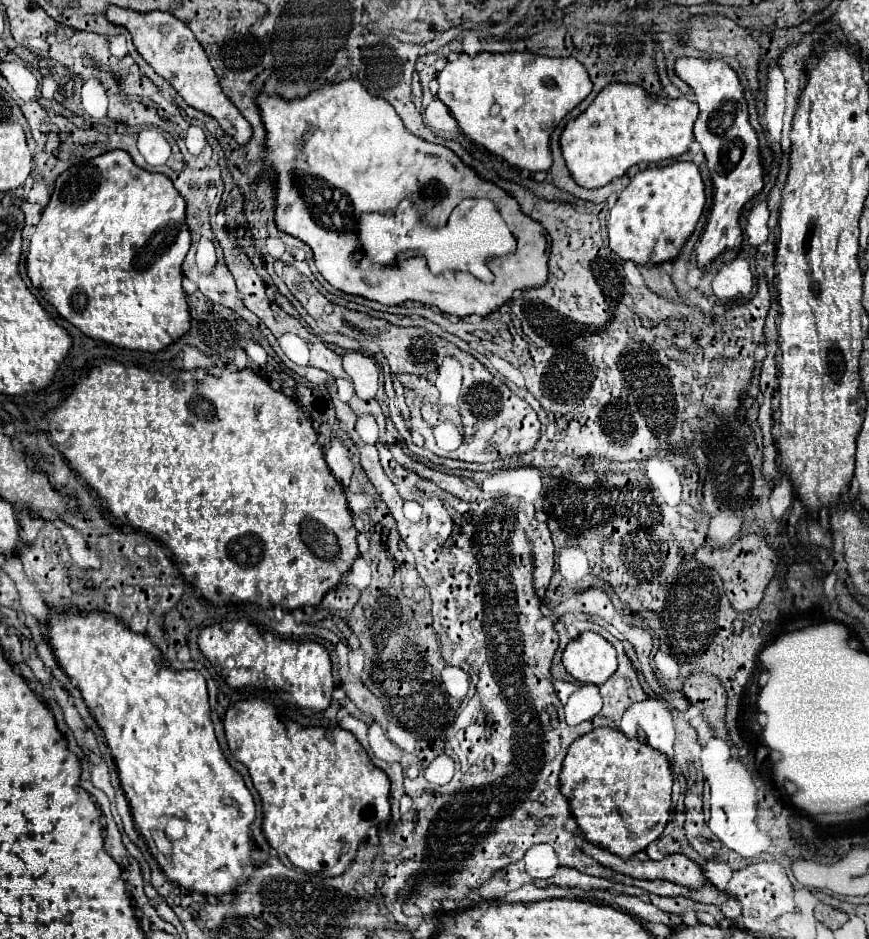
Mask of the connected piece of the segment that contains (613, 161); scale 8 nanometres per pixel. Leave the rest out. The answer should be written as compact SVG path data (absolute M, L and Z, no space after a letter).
M608 84L592 100L586 112L582 112L578 118L570 120L564 126L560 134L560 148L562 148L566 168L570 170L570 176L578 186L594 190L610 184L614 178L624 176L626 170L634 164L678 158L690 148L694 140L692 126L696 122L696 116L698 116L698 104L686 98L670 100L666 96L650 96L644 88L638 88L636 84Z

